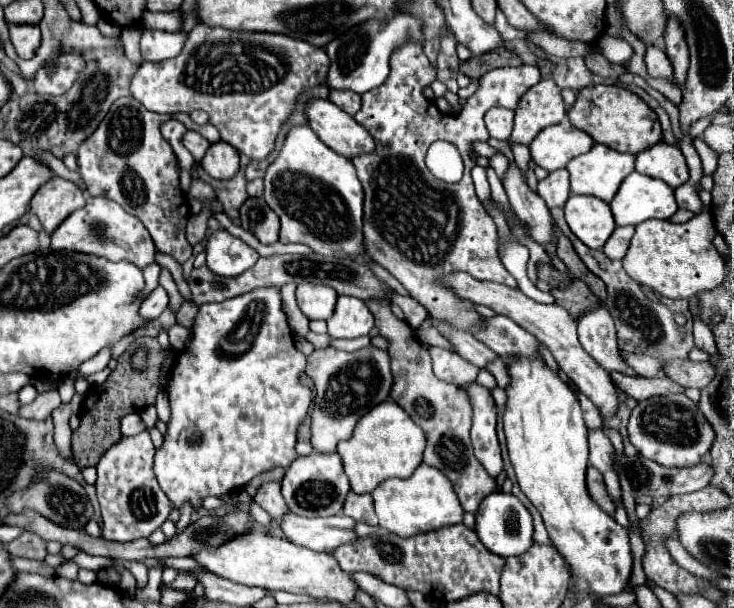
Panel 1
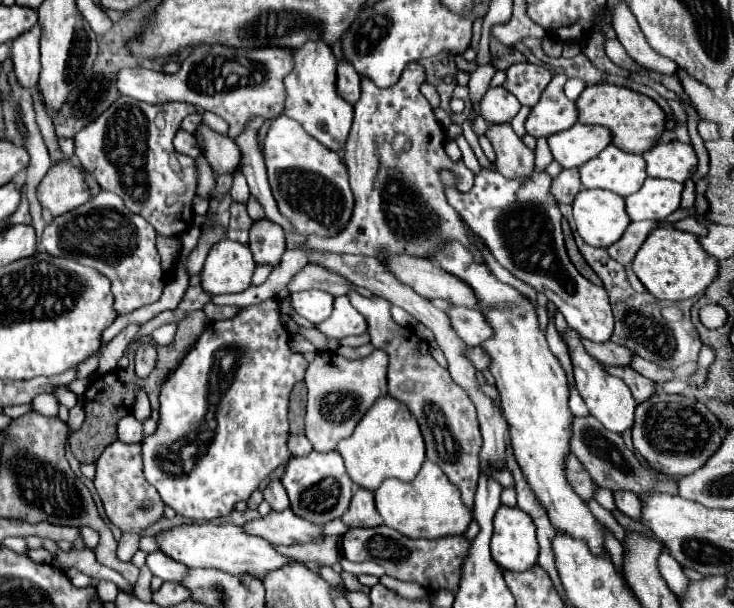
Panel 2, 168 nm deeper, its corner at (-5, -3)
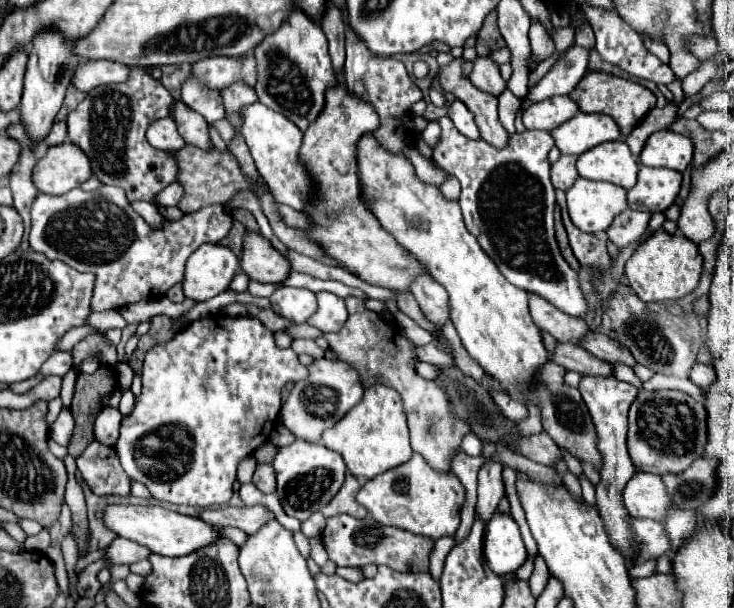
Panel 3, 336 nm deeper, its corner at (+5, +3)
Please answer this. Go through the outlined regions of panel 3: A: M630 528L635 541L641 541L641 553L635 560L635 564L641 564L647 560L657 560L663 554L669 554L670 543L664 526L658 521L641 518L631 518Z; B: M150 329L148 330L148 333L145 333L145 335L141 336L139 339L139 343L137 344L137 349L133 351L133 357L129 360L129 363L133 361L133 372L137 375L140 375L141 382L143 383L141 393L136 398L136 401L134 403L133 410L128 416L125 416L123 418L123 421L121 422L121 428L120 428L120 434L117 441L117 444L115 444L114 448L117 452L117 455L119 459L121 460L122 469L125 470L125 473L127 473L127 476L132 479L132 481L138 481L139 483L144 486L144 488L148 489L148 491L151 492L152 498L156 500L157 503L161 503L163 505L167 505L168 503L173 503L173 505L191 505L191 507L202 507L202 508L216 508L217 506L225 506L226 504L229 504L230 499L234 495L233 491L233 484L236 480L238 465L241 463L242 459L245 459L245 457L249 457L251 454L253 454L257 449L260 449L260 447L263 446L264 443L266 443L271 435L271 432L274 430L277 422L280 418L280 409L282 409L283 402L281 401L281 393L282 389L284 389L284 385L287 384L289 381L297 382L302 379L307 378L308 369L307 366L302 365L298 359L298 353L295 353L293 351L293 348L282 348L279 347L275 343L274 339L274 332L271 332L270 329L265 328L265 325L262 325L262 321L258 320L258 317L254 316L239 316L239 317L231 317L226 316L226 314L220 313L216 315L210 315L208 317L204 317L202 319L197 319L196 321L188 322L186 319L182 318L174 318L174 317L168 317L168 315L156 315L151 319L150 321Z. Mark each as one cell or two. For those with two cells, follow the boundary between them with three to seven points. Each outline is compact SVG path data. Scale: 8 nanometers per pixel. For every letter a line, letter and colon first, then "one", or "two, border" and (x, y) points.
A: one
B: two, border (188, 322), (170, 340), (155, 344), (144, 355), (141, 376)

